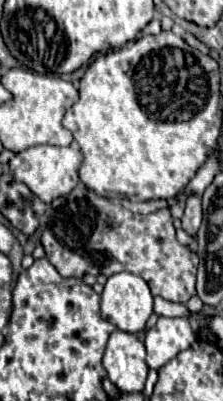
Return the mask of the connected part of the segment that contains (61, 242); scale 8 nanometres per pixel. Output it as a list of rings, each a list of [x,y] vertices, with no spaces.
[[[73,189],[69,195],[59,197],[51,203],[51,219],[43,229],[41,245],[45,247],[47,259],[55,265],[55,269],[63,277],[83,277],[85,273],[91,275],[113,275],[119,271],[129,271],[133,275],[141,275],[151,293],[159,295],[173,303],[185,303],[191,295],[195,295],[195,273],[199,257],[191,247],[183,247],[175,239],[175,227],[173,217],[169,209],[159,209],[149,215],[135,215],[129,209],[125,209],[119,203],[111,203],[105,197],[99,197],[97,193],[89,189]]]

